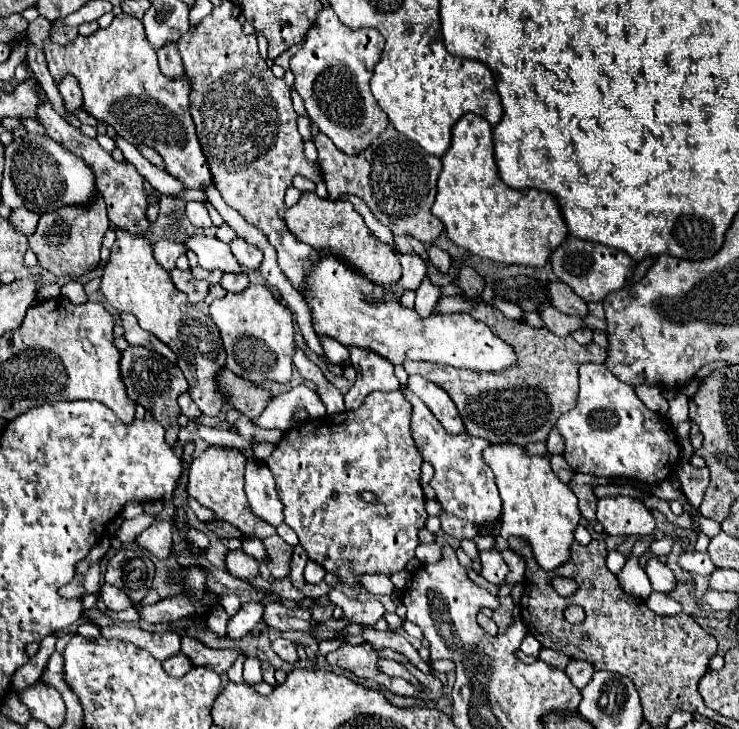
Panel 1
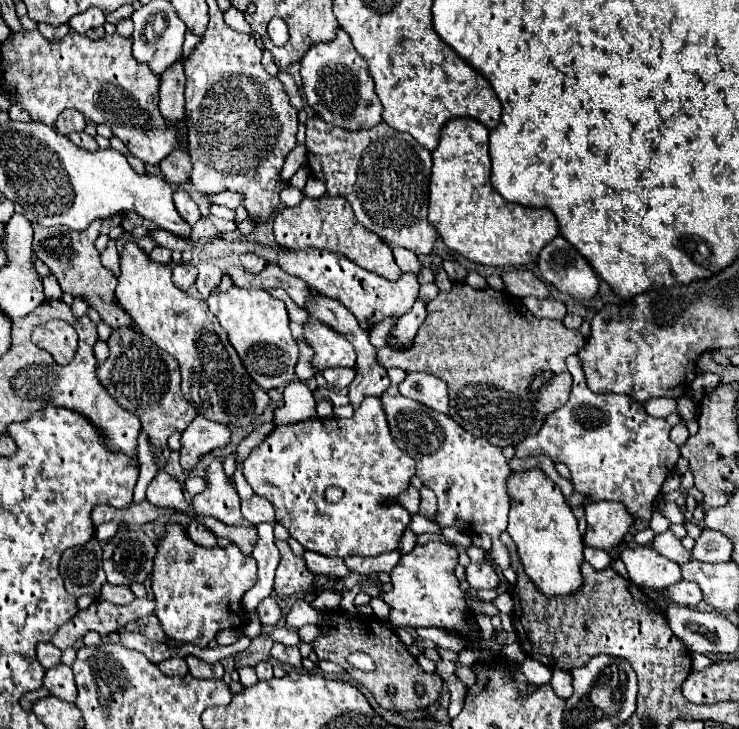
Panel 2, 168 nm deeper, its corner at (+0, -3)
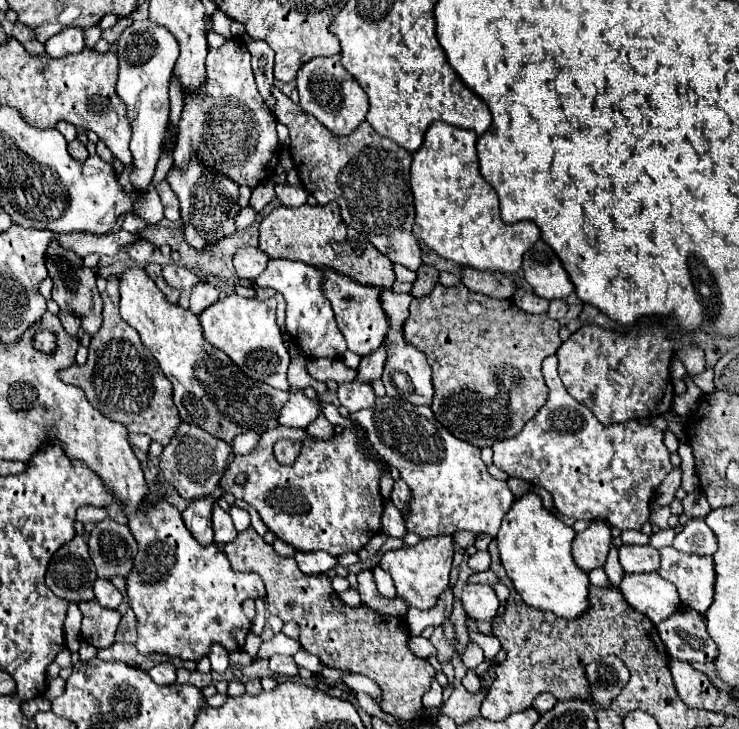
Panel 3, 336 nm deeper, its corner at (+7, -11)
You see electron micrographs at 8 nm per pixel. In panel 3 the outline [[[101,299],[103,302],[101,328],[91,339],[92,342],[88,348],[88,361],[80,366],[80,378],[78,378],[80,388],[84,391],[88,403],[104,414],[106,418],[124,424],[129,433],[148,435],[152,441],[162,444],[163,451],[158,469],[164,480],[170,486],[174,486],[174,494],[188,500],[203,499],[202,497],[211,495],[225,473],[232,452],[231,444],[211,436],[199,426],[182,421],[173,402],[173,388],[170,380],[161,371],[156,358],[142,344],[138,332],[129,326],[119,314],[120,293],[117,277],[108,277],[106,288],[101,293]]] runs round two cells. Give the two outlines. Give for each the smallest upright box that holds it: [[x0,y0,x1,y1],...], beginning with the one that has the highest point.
[[78,277,183,447],[158,422,231,500]]

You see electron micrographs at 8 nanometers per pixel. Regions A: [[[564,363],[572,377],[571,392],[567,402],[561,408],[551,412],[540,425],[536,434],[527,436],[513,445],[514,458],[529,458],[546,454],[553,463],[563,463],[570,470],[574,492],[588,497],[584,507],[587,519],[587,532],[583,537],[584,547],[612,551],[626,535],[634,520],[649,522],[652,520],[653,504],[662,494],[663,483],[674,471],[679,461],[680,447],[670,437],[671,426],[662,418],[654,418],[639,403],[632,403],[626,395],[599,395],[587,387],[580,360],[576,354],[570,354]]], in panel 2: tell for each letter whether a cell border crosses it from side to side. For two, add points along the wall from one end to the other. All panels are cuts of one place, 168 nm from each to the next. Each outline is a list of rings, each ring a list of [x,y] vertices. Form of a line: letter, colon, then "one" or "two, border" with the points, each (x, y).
A: two, border (586, 505), (589, 502), (596, 502), (598, 500), (614, 500), (619, 502), (634, 519)

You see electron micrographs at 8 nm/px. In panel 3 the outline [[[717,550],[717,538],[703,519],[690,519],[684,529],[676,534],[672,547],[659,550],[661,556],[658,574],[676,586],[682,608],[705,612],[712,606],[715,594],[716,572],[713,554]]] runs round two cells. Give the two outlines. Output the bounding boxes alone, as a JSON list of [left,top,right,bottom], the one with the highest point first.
[[672,519,717,557],[658,546,716,614]]

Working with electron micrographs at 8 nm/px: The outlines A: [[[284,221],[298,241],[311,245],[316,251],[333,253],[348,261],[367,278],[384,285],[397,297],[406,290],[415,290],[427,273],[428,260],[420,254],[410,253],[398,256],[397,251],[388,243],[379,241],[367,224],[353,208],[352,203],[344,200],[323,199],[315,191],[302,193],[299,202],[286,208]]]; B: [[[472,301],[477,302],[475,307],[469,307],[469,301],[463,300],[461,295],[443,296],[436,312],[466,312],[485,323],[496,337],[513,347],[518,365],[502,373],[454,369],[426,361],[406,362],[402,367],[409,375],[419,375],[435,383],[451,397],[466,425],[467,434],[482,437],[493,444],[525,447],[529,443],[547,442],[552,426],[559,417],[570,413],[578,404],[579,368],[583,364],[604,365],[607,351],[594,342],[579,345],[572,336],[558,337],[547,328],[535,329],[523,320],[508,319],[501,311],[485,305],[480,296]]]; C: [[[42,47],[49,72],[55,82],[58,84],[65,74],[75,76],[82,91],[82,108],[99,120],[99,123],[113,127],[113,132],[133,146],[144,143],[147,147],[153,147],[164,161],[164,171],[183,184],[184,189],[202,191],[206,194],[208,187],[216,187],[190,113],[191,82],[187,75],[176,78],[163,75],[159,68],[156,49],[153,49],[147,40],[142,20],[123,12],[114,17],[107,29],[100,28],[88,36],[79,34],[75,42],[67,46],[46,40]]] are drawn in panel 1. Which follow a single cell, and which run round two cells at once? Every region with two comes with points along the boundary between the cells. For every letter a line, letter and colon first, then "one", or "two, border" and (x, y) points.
A: two, border (400, 256), (400, 279), (397, 282), (384, 286)
B: one
C: one

